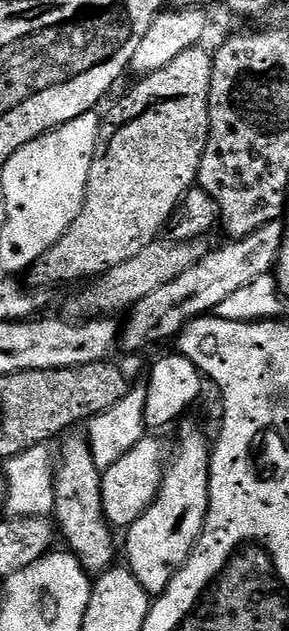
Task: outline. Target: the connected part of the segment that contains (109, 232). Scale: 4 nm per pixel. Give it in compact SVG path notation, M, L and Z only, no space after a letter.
M204 46L182 50L182 54L178 54L178 58L174 58L174 62L170 62L170 66L166 66L162 70L154 70L149 76L137 79L135 81L137 84L108 113L103 113L100 141L96 143L96 156L92 160L84 191L84 205L78 218L66 230L66 234L62 234L62 238L58 238L58 242L54 242L54 246L50 246L50 250L46 250L46 254L42 254L42 258L35 260L28 269L26 280L29 280L27 283L33 289L48 290L51 284L72 284L75 280L88 282L93 278L99 278L103 272L109 272L114 266L122 266L122 262L126 262L126 258L134 258L134 254L141 252L145 246L150 246L150 242L154 242L163 233L160 232L163 228L165 231L166 225L171 221L172 213L176 211L189 188L197 183L200 174L202 154L206 150L208 141L208 95L212 81L212 58L213 53L207 52Z

